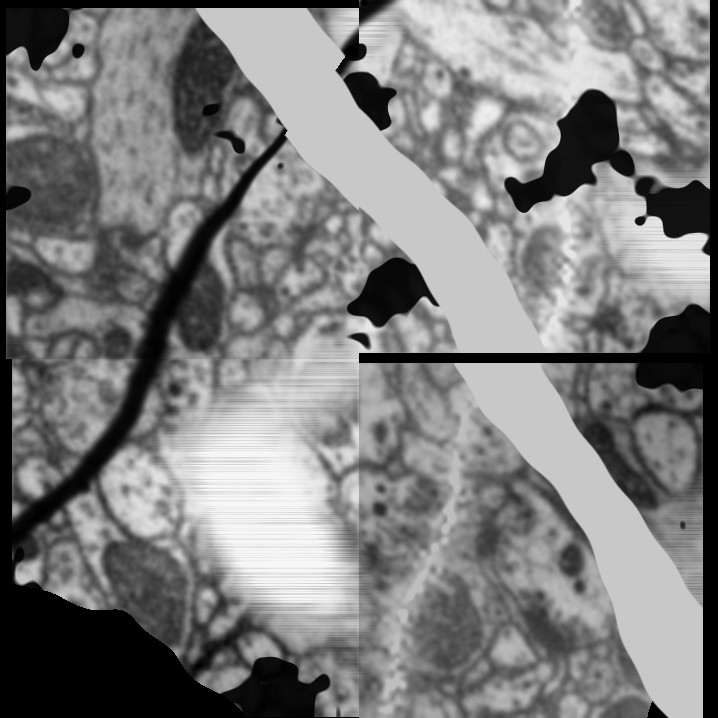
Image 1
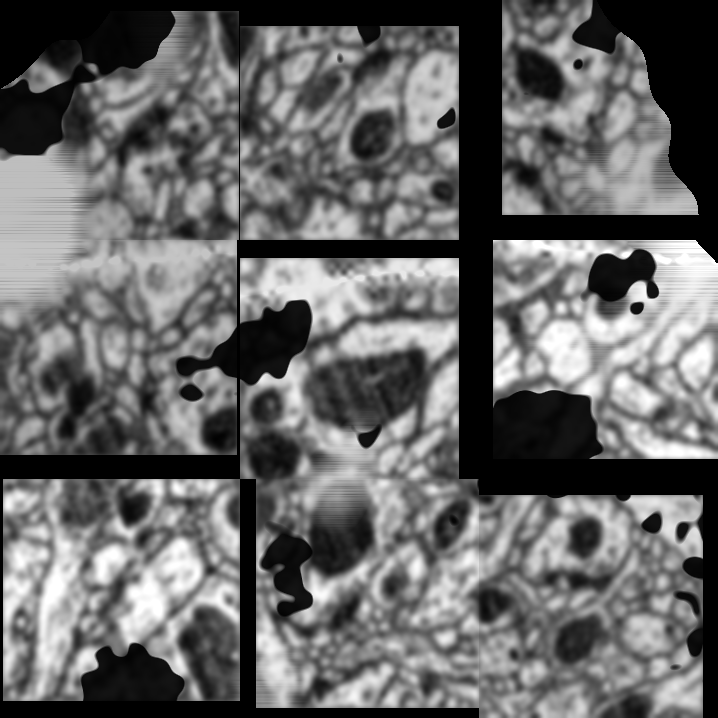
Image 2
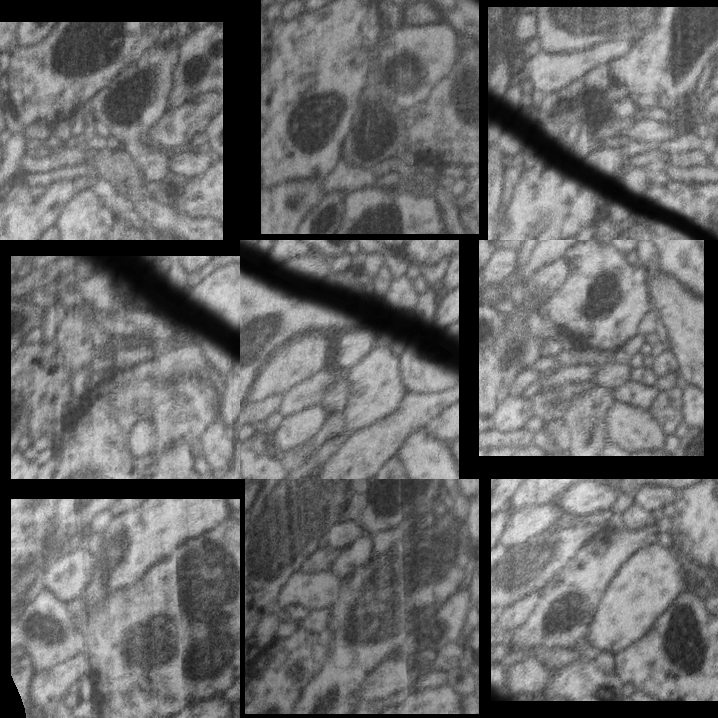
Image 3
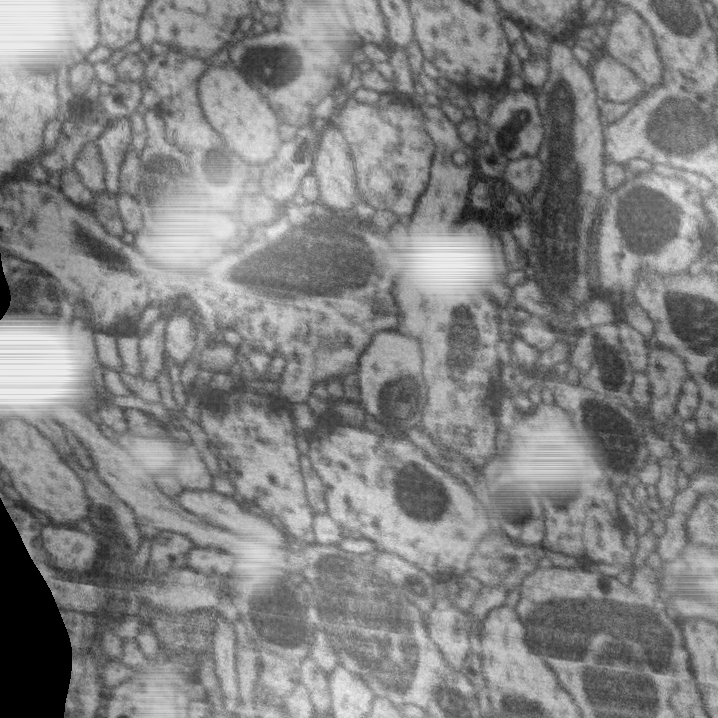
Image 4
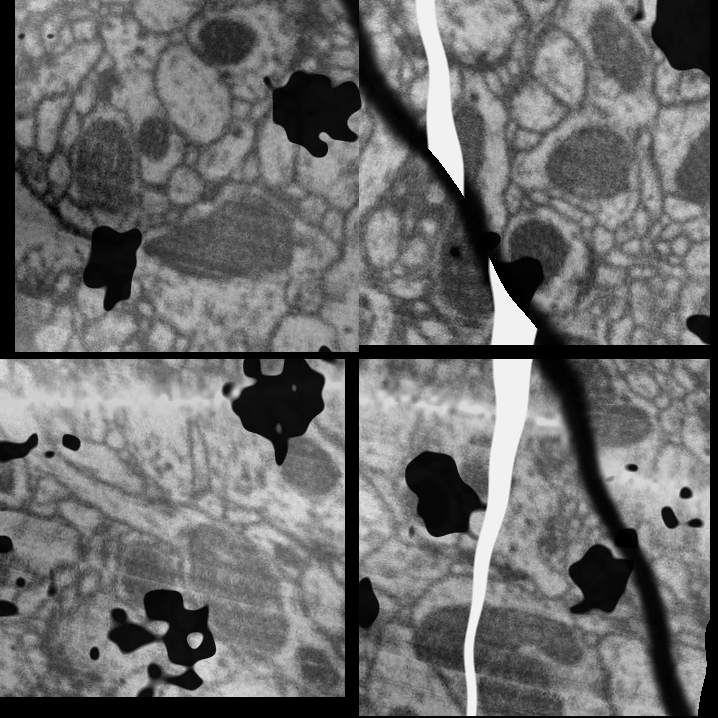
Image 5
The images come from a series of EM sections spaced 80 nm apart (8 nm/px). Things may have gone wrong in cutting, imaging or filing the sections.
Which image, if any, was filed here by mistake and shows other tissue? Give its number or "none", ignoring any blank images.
1

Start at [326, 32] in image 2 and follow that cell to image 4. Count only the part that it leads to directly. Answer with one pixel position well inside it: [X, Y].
[90, 167]

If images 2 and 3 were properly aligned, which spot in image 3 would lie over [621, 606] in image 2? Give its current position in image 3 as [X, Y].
[609, 386]

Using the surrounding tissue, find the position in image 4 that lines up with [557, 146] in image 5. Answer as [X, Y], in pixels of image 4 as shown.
[646, 114]

